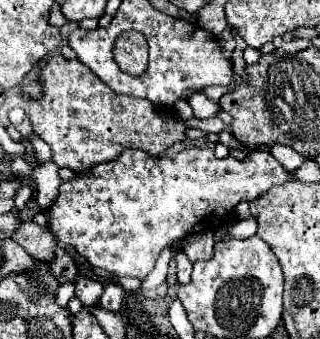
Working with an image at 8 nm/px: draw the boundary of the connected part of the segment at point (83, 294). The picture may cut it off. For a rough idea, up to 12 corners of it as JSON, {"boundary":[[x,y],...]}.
{"boundary":[[78,276],[76,298],[84,306],[98,304],[104,284]]}

